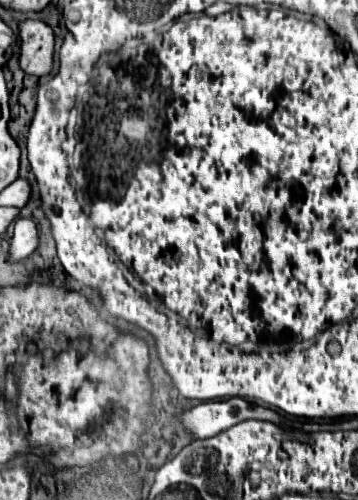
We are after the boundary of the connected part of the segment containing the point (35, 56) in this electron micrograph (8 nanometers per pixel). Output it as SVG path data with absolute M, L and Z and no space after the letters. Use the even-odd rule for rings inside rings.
M26 19L20 23L20 67L44 77L54 65L54 31L50 25Z

